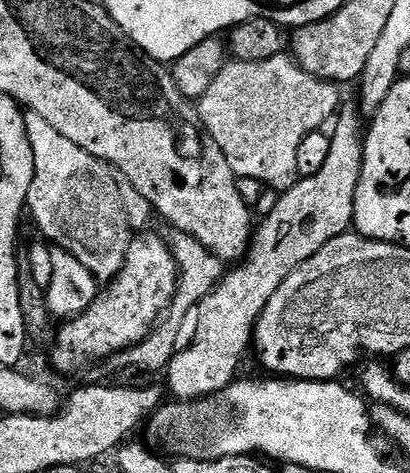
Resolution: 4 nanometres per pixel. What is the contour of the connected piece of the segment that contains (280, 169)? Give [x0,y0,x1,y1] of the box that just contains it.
[195,54,343,190]

